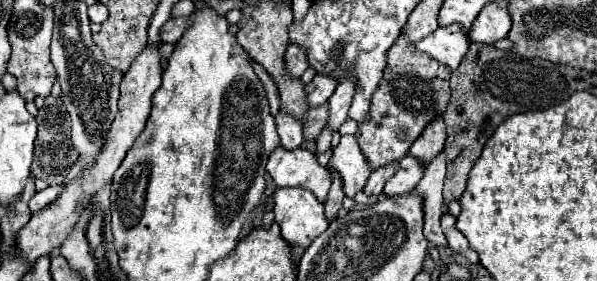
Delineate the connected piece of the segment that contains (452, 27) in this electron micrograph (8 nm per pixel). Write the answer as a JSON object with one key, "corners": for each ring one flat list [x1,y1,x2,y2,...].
{"corners":[[449,24,449,26,437,28,433,34,419,40,415,48,419,52,429,54,433,60,449,66,451,70,455,70,463,60,463,56,467,54,469,40,467,40,467,34,459,28,459,24]]}

